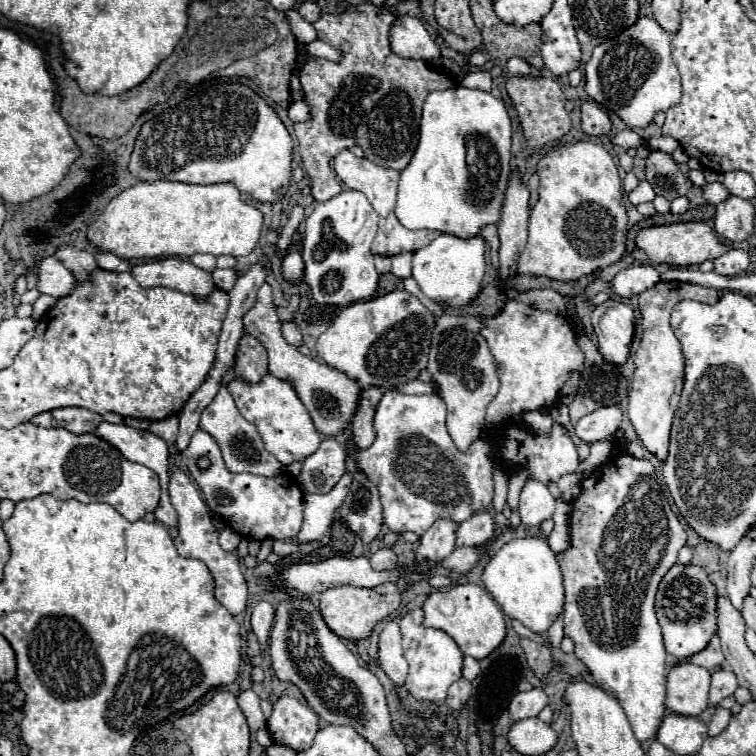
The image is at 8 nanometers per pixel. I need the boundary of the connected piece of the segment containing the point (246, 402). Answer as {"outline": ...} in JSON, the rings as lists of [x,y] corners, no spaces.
{"outline":[[[266,374],[260,384],[246,384],[242,380],[232,380],[230,394],[234,396],[240,414],[258,428],[266,450],[274,454],[282,466],[288,466],[296,460],[304,460],[318,450],[322,438],[318,436],[304,404],[298,400],[290,382],[278,380],[270,374]]]}

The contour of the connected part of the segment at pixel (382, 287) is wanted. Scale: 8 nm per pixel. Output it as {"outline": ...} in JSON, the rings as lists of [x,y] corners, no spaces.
{"outline":[[[384,274],[380,278],[380,284],[378,284],[378,290],[376,290],[376,296],[384,296],[384,294],[390,294],[394,290],[400,290],[402,288],[402,282],[400,278],[396,278],[394,274]]]}

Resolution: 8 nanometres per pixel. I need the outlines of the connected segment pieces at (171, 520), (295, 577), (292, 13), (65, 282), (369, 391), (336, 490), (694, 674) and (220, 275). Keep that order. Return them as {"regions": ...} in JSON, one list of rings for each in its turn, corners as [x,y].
{"regions":[[[[162,492],[160,504],[158,504],[158,508],[154,510],[154,514],[156,514],[156,520],[162,522],[162,524],[166,524],[166,526],[176,526],[176,524],[178,524],[176,510],[172,508],[172,502],[170,502],[168,492]]],[[[334,556],[328,558],[324,562],[304,562],[304,564],[292,564],[288,570],[284,570],[280,574],[280,582],[288,588],[296,588],[300,594],[320,594],[328,588],[336,588],[336,586],[360,586],[360,588],[376,588],[378,584],[384,582],[396,582],[402,576],[402,570],[390,570],[390,572],[374,572],[370,568],[370,560],[368,558],[342,558],[342,556]]],[[[288,10],[286,18],[288,18],[288,22],[292,26],[292,32],[294,32],[294,36],[298,38],[300,44],[310,44],[312,40],[316,40],[314,26],[308,24],[306,20],[302,20],[302,16],[296,10]]],[[[50,258],[50,260],[42,260],[40,264],[40,272],[38,272],[38,290],[42,294],[64,298],[68,296],[76,286],[74,276],[62,266],[60,260]]],[[[364,388],[362,390],[362,400],[358,404],[358,412],[354,414],[352,420],[352,440],[358,448],[370,448],[372,442],[376,440],[376,432],[374,432],[374,412],[376,406],[382,398],[384,390],[382,388]]],[[[344,474],[340,482],[328,494],[306,494],[304,496],[304,524],[298,534],[298,542],[320,540],[334,520],[336,508],[342,504],[348,488],[352,484],[352,474]]],[[[688,662],[674,664],[666,676],[666,708],[680,716],[698,716],[708,706],[710,672]]],[[[214,270],[214,284],[224,292],[230,292],[230,288],[234,288],[236,278],[238,274],[234,270]]]]}

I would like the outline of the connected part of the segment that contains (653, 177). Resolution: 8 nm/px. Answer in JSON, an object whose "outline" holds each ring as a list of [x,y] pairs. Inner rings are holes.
{"outline":[[[652,150],[646,160],[646,180],[652,184],[656,194],[674,200],[684,196],[692,182],[684,174],[684,170],[672,160],[670,154]]]}

